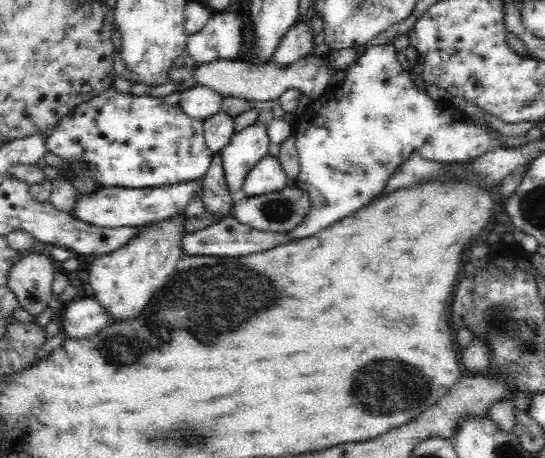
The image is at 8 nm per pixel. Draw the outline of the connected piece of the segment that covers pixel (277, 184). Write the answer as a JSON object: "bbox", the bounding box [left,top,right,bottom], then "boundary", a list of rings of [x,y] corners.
{"bbox":[242,154,290,196],"boundary":[[[267,154],[249,170],[242,189],[246,196],[259,196],[267,192],[281,192],[290,184],[279,159]]]}

